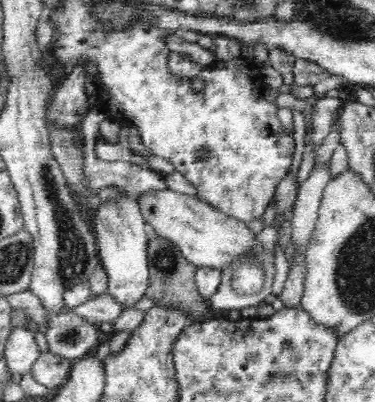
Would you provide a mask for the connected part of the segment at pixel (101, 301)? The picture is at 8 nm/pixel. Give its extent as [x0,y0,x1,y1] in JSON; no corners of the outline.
[61,292,124,326]

